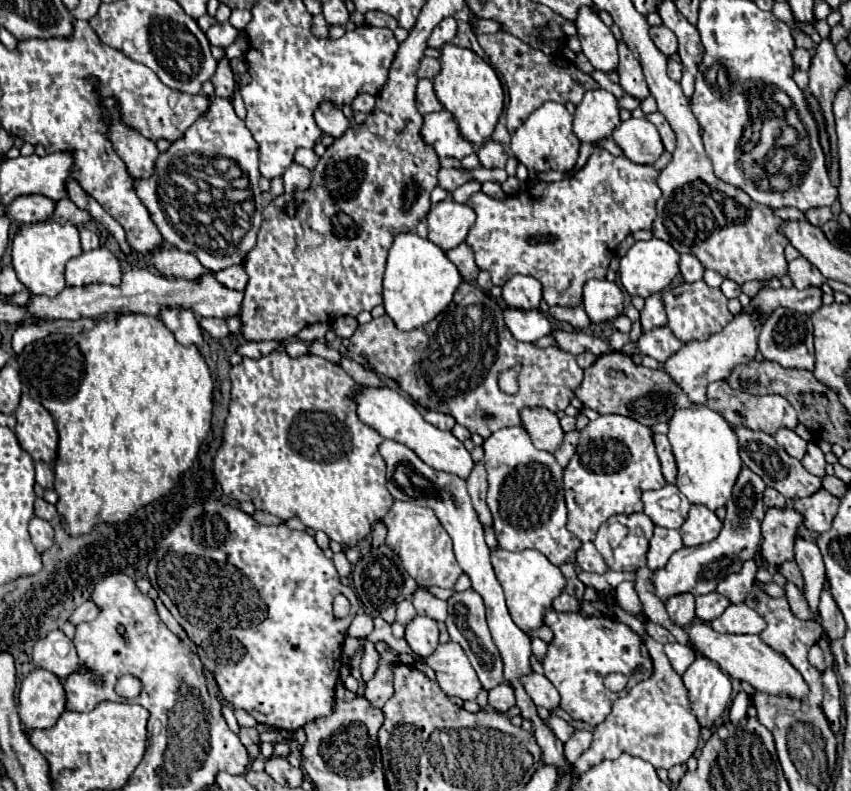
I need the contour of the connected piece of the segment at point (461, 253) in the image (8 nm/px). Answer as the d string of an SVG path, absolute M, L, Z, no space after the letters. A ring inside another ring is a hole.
M460 243L460 245L454 247L454 249L448 249L448 251L446 251L446 257L458 267L458 271L460 271L460 275L462 275L462 279L464 279L466 283L476 281L480 269L476 267L472 249L470 249L466 243Z

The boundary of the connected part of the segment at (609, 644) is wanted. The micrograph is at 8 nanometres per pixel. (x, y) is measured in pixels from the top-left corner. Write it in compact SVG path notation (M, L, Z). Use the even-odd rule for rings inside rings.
M548 611L544 623L554 631L554 639L548 645L548 653L544 657L544 673L552 681L552 685L560 691L562 703L560 707L572 717L590 725L602 723L612 709L612 703L624 697L638 681L644 681L652 675L652 661L640 655L642 639L624 623L602 615L602 617L584 617L582 613L558 613ZM642 665L644 671L640 675L632 675L634 667ZM608 673L624 673L630 677L628 687L620 693L612 693L604 687L604 677Z

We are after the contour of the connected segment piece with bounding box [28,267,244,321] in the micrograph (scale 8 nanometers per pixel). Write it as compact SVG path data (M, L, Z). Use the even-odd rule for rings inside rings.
M134 267L122 275L122 283L116 287L110 285L86 285L78 289L66 287L60 295L56 297L46 297L46 295L32 295L32 301L28 303L28 309L42 317L42 319L80 319L80 317L96 317L100 313L108 311L132 311L132 313L142 313L142 315L154 315L158 317L162 309L166 307L186 307L194 311L198 317L232 317L240 313L240 303L242 303L244 293L242 291L232 291L220 283L216 283L214 275L204 275L204 279L198 281L186 281L186 279L168 279L160 273L152 273L148 269Z

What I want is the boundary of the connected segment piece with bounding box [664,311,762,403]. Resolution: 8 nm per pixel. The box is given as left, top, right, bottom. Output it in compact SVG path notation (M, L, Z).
M738 313L720 333L712 335L706 341L686 343L682 349L664 363L664 371L672 375L672 379L684 389L684 393L690 397L692 403L706 403L706 385L716 379L726 379L732 369L740 363L748 363L754 359L758 351L758 335L762 329L762 313Z

